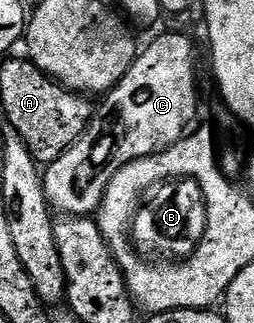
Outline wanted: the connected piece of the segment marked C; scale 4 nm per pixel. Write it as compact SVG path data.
M165 33L155 38L146 49L144 46L140 50L127 75L123 75L121 82L104 94L102 101L105 102L99 105L99 115L90 121L85 136L44 170L45 198L49 200L49 208L58 214L67 217L89 217L96 214L103 203L107 183L111 183L113 176L127 167L127 163L161 153L190 132L191 126L198 120L197 61L193 58L192 43L181 33Z

